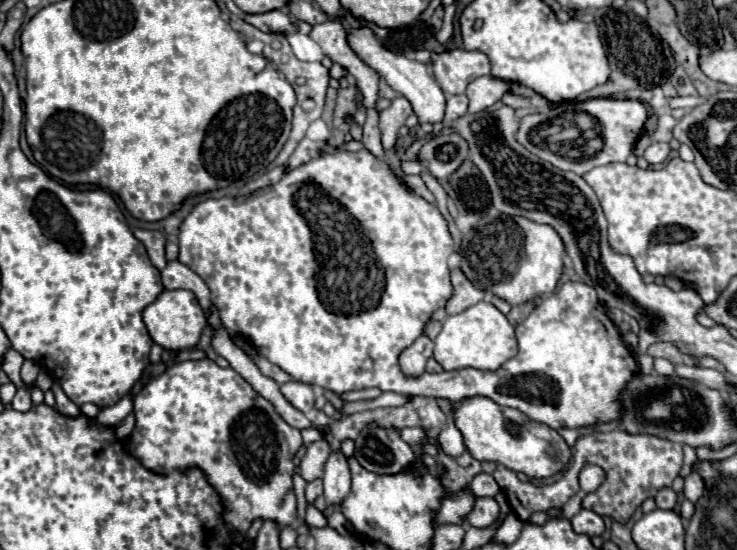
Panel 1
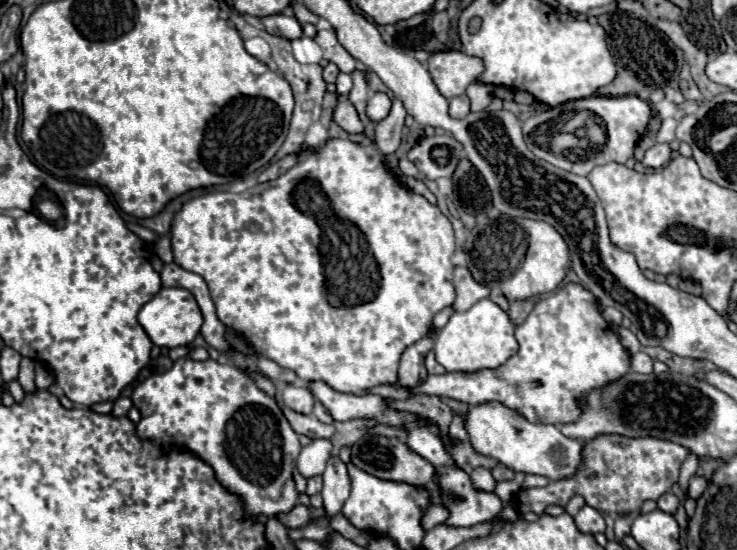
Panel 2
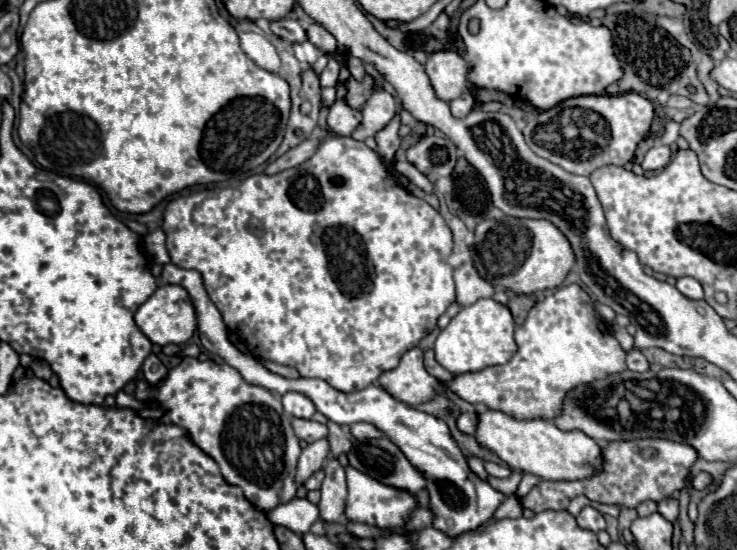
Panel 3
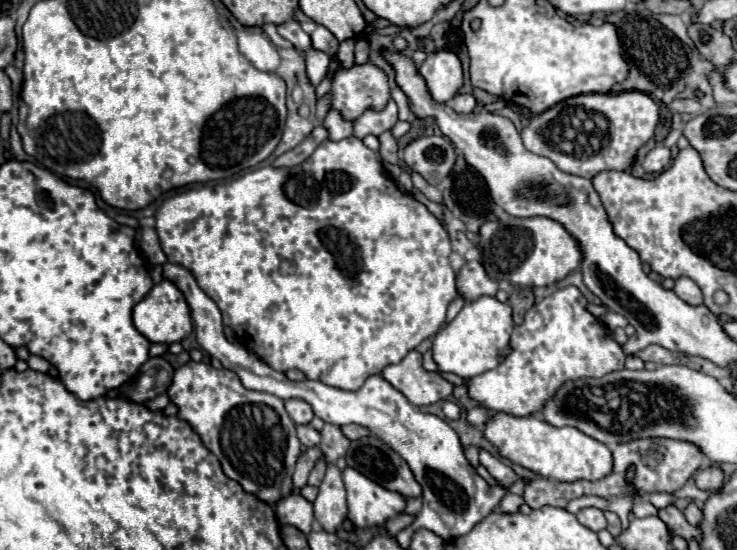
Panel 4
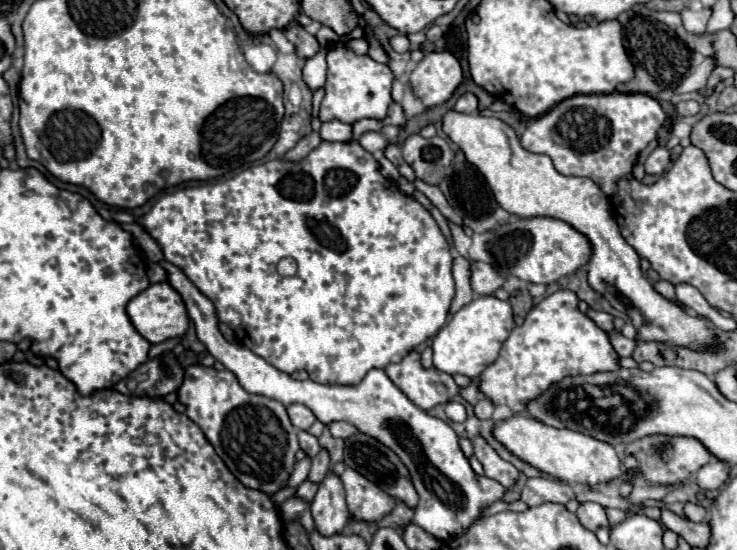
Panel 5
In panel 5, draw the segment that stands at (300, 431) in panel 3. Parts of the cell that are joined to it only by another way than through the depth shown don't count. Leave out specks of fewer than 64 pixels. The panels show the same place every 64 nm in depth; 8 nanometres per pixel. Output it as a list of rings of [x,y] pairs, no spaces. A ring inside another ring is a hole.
[[[300,432],[300,434],[298,434],[298,442],[300,442],[300,448],[306,452],[306,456],[310,456],[310,458],[314,458],[314,456],[320,452],[318,438],[314,438],[314,436],[308,434],[308,432]]]

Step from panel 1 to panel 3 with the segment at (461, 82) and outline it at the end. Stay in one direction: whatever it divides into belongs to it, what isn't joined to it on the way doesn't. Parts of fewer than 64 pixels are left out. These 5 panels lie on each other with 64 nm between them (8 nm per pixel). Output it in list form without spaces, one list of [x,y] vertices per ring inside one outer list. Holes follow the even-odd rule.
[[[452,50],[430,54],[424,64],[424,72],[430,78],[436,96],[444,102],[454,100],[468,88],[468,66],[462,56]]]

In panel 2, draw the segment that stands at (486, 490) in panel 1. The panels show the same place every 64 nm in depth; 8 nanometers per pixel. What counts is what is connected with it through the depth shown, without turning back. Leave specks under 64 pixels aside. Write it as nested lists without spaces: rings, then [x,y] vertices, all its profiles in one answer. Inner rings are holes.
[[[478,466],[478,468],[472,470],[472,482],[476,484],[476,488],[484,488],[488,492],[492,492],[494,484],[496,484],[496,480],[492,478],[492,474],[486,468],[482,468],[482,466]]]

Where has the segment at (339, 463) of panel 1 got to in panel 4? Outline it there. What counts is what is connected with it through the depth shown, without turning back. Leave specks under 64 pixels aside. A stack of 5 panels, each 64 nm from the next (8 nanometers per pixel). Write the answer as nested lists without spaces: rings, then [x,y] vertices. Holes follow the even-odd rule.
[[[330,464],[320,484],[320,492],[314,500],[314,518],[320,522],[324,532],[336,532],[346,520],[346,490],[342,472]]]

